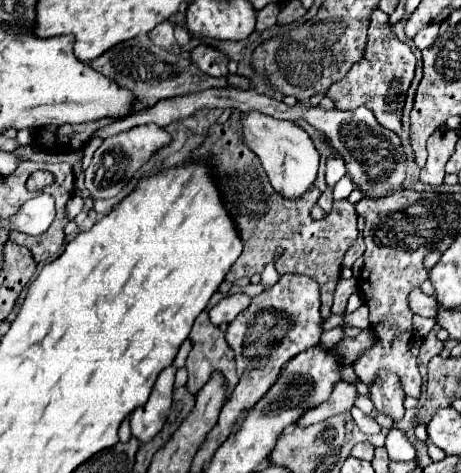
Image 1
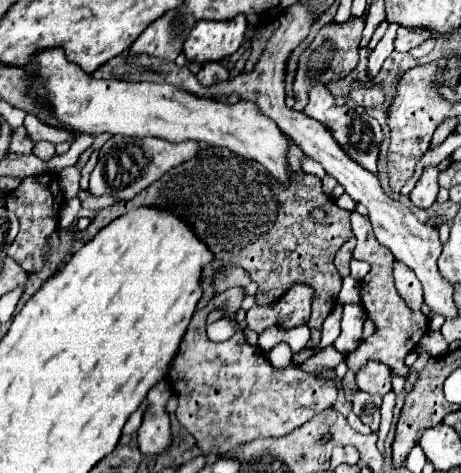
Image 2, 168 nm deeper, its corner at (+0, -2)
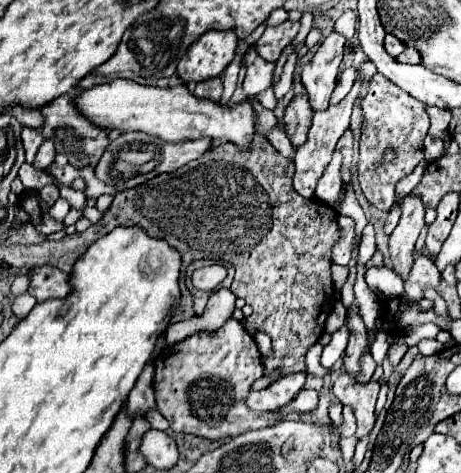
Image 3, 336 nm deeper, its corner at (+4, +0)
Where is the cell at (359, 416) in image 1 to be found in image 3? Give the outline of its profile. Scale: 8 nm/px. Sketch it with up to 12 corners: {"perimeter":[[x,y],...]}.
{"perimeter":[[350,405],[344,407],[340,427],[330,427],[330,433],[352,437],[356,417]]}

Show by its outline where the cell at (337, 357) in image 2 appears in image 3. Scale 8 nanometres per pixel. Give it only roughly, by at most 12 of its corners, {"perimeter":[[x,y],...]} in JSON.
{"perimeter":[[304,373],[286,375],[250,393],[248,409],[282,409],[304,385]]}

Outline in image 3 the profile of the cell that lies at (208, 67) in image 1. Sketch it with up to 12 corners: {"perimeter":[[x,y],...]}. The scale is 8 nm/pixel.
{"perimeter":[[220,77],[198,83],[194,95],[220,103]]}

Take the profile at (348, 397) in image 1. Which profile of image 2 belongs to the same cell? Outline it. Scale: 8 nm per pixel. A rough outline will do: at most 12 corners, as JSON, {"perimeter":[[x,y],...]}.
{"perimeter":[[196,311],[168,371],[204,455],[288,435],[338,399],[334,381],[276,369],[242,331],[206,337]]}

